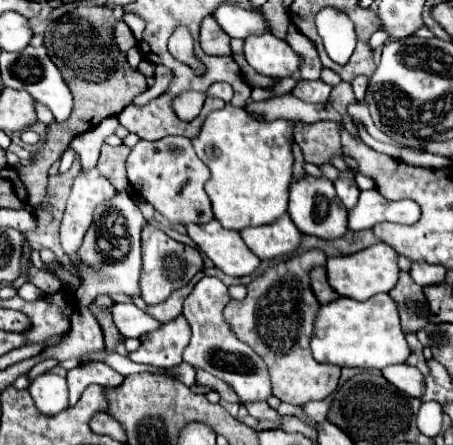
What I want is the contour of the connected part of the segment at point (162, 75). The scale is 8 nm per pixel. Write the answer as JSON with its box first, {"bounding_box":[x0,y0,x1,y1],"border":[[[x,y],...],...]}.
{"bounding_box":[132,65,174,107],"border":[[[158,65],[156,67],[156,83],[146,91],[146,93],[142,93],[142,95],[138,95],[132,103],[134,105],[138,105],[138,107],[142,107],[142,105],[146,105],[148,101],[152,101],[154,97],[160,97],[162,93],[166,93],[166,89],[170,87],[170,83],[172,83],[172,77],[174,77],[174,73],[172,73],[172,69],[168,69],[168,67],[164,67],[164,65]]]}

